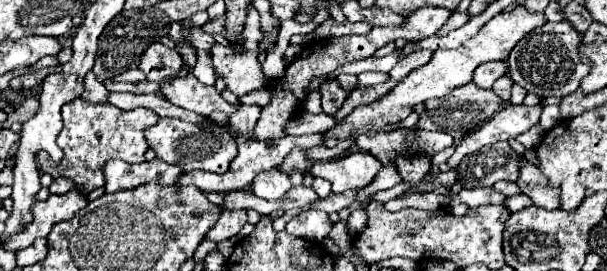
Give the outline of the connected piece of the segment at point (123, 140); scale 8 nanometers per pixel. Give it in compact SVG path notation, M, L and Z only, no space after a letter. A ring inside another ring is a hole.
M76 98L74 102L62 106L62 122L64 128L58 136L58 144L64 152L60 162L54 162L46 152L36 154L38 168L42 172L52 174L52 178L72 178L80 192L90 194L92 190L104 184L102 164L112 158L120 158L124 162L144 162L144 152L148 150L148 142L144 138L144 128L156 124L156 114L148 108L136 108L124 112L112 104L90 104L84 98Z

